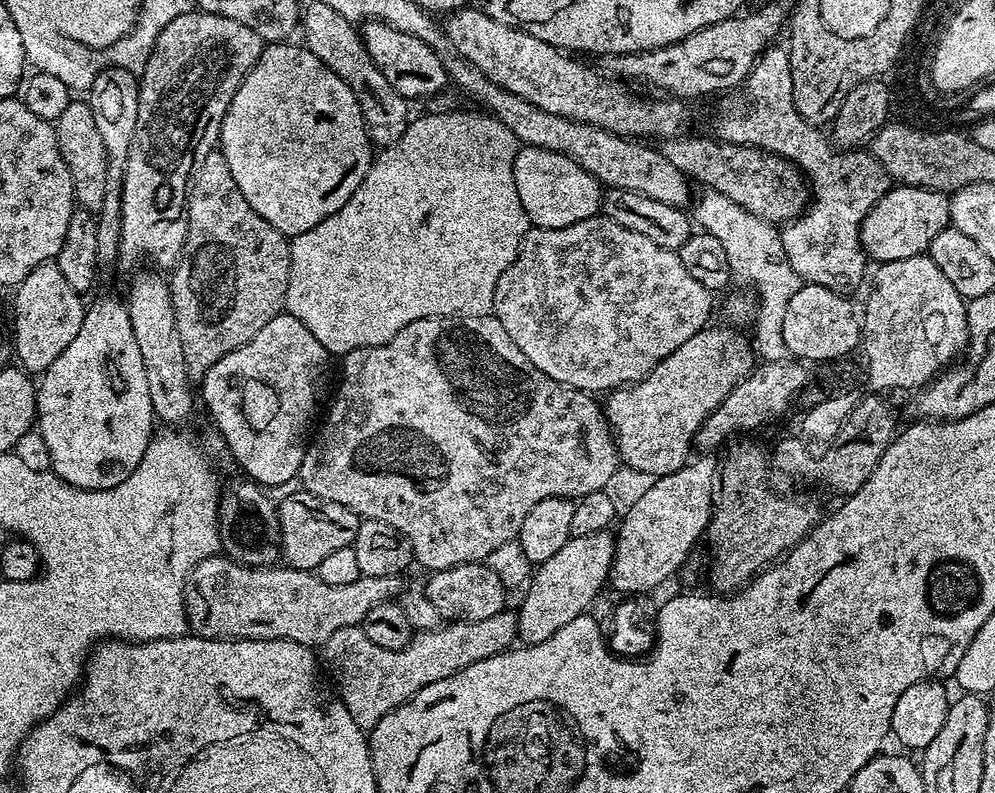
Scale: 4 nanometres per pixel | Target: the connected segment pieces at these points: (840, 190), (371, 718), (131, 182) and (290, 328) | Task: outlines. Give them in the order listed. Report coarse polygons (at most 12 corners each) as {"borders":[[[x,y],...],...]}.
{"borders":[[[787,47],[760,55],[715,139],[792,161],[807,208],[779,229],[806,284],[864,276],[860,227],[894,181],[792,100]],[[516,612],[417,631],[382,650],[334,630],[322,660],[371,730],[430,682],[517,640]],[[199,10],[138,76],[123,263],[175,268],[196,161],[266,42]],[[270,318],[202,381],[247,479],[299,477],[333,357]]]}

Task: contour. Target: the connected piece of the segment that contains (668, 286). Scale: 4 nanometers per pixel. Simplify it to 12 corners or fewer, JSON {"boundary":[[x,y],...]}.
{"boundary":[[529,227],[492,312],[554,382],[638,383],[709,327],[679,251]]}

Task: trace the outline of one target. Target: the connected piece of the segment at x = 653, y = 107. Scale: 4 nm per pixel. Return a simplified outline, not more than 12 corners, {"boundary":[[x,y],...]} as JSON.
{"boundary":[[465,6],[449,49],[530,106],[615,136],[675,138],[643,100],[567,51]]}

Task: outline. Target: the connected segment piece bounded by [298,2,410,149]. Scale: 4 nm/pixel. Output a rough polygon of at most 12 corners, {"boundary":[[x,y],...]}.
{"boundary":[[303,5],[303,47],[358,98],[373,145],[398,142],[410,104],[374,66],[361,29]]}

